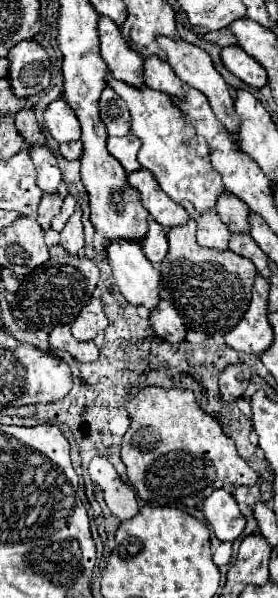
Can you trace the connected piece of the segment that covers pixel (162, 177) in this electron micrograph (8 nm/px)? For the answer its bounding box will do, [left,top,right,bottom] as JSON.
[107,74,225,212]

